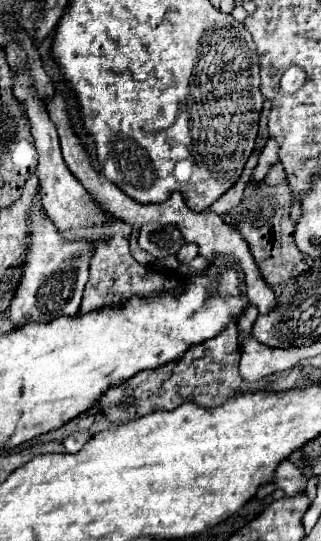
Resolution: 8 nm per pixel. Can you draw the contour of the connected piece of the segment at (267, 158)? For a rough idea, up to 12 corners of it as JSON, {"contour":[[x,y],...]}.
{"contour":[[268,138],[252,182],[260,182],[278,162],[276,140]]}

